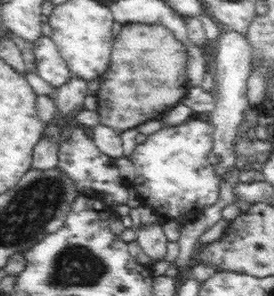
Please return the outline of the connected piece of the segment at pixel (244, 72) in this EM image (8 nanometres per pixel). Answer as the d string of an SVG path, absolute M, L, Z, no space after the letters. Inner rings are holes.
M224 31L216 38L216 73L214 74L216 87L220 89L220 97L216 97L216 103L212 113L212 125L214 130L214 154L224 157L224 165L234 165L235 153L232 151L232 141L236 139L234 135L238 133L236 127L240 125L240 121L244 119L242 112L250 109L247 99L247 83L248 75L252 69L252 53L250 40L246 38L246 34L238 31Z

